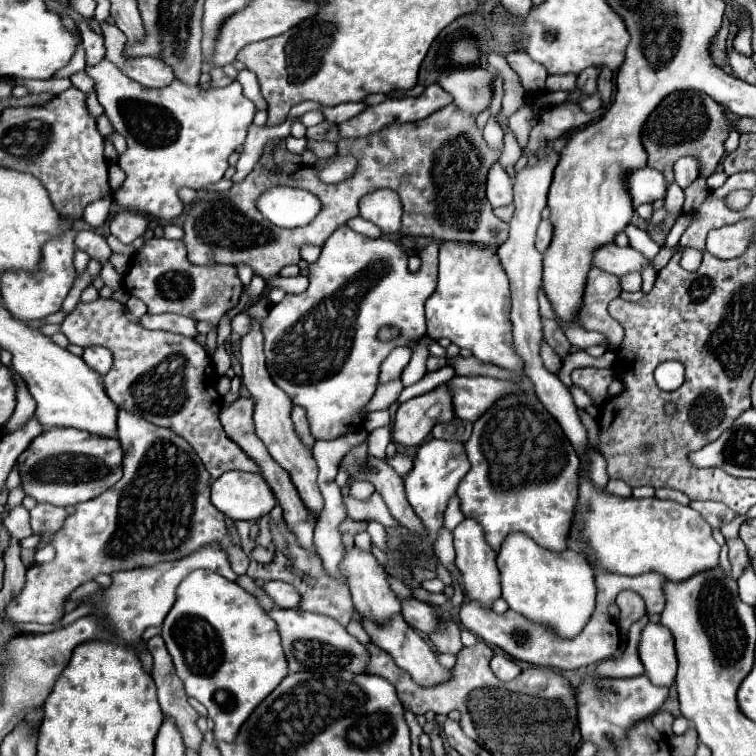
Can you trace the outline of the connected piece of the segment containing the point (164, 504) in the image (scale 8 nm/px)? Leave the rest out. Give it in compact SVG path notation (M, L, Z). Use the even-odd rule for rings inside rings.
M120 409L120 413L118 413L118 439L120 439L122 449L124 449L124 475L122 475L122 479L120 479L114 487L110 487L108 491L104 491L102 495L94 497L92 501L78 503L78 505L74 507L74 509L76 509L74 515L68 517L68 519L64 521L62 529L60 529L60 531L54 535L54 539L52 539L52 545L54 545L54 549L56 549L54 561L50 561L50 563L46 564L33 564L32 567L28 569L28 573L26 573L26 583L24 583L22 591L6 605L6 617L8 617L12 623L42 623L42 625L54 625L54 623L58 623L58 621L64 617L64 603L66 603L66 599L70 597L70 593L72 593L76 587L80 587L82 583L92 581L96 575L100 575L100 573L114 573L114 571L122 571L122 569L150 567L150 565L156 565L156 563L160 563L160 561L182 559L182 557L186 557L188 553L194 553L196 549L200 549L202 545L208 545L208 543L214 543L214 541L218 541L218 543L224 547L224 551L228 553L228 559L232 561L234 573L236 573L236 575L246 573L250 559L248 559L248 555L246 555L240 547L236 547L236 545L232 543L232 539L230 539L230 535L228 535L228 531L226 531L226 523L224 523L226 517L224 517L224 513L218 513L218 509L212 505L212 501L210 501L210 483L212 483L212 477L210 477L210 473L206 471L206 467L202 465L202 461L200 461L200 457L196 455L196 451L194 451L184 439L180 439L176 433L172 433L170 429L156 427L156 425L144 421L142 417L136 417L136 415L132 415L132 413L128 413L128 411L124 411L124 409Z

